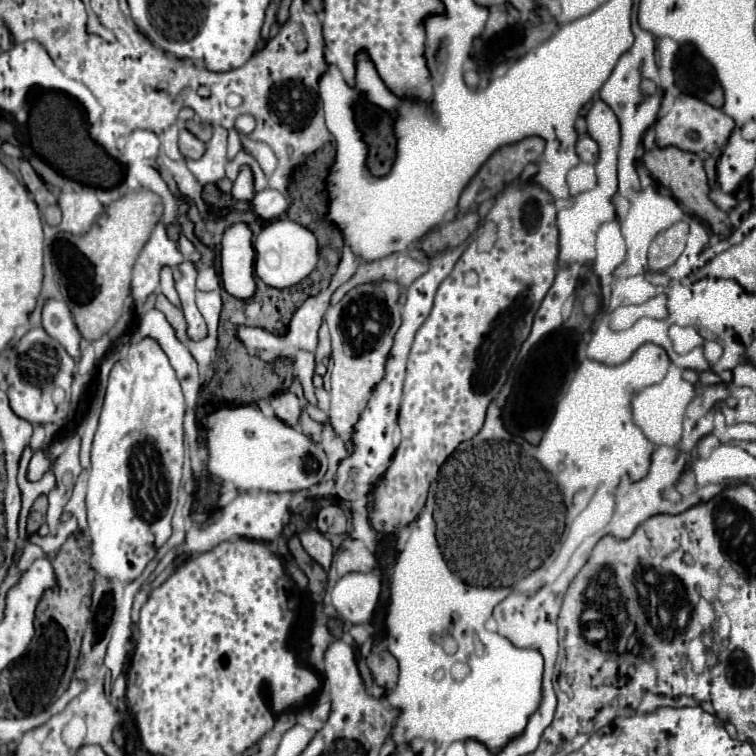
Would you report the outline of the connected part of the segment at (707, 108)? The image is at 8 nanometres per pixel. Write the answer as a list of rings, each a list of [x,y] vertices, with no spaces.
[[[680,95],[674,103],[674,107],[656,121],[656,143],[658,147],[678,147],[682,151],[690,153],[714,153],[718,149],[724,149],[728,143],[728,137],[734,131],[734,119],[728,117],[724,111],[696,99],[690,95]]]

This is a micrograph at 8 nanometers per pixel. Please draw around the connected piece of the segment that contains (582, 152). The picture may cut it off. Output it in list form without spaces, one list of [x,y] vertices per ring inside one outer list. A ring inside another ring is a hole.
[[[580,135],[578,143],[576,143],[576,153],[580,157],[582,163],[596,163],[598,159],[598,145],[590,135]]]

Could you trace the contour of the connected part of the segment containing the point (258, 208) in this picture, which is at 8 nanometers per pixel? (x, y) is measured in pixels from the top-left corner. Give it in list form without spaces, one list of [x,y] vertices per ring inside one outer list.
[[[260,191],[254,197],[254,211],[262,219],[279,218],[290,205],[290,199],[278,191]]]

